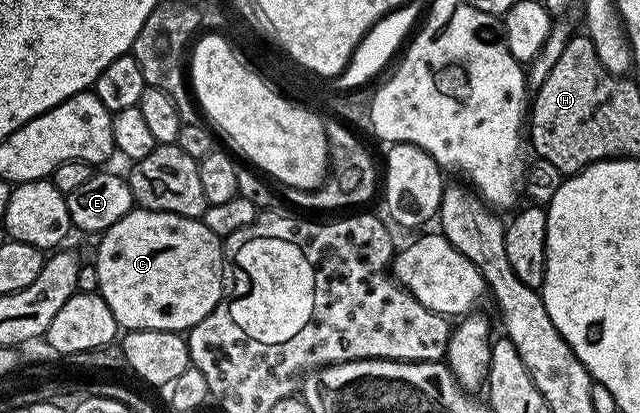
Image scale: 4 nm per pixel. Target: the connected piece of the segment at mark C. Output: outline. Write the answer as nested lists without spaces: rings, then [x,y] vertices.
[[[133,209],[99,236],[100,248],[94,262],[98,269],[98,294],[110,305],[117,324],[128,331],[162,329],[187,332],[219,305],[226,291],[226,264],[221,240],[199,219],[187,219],[174,213]]]

